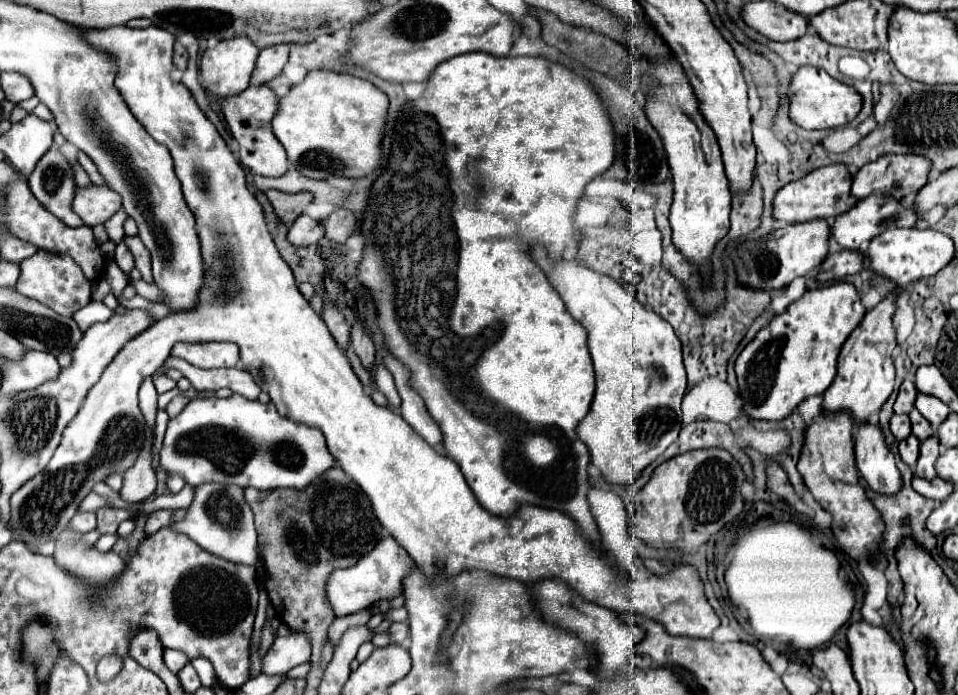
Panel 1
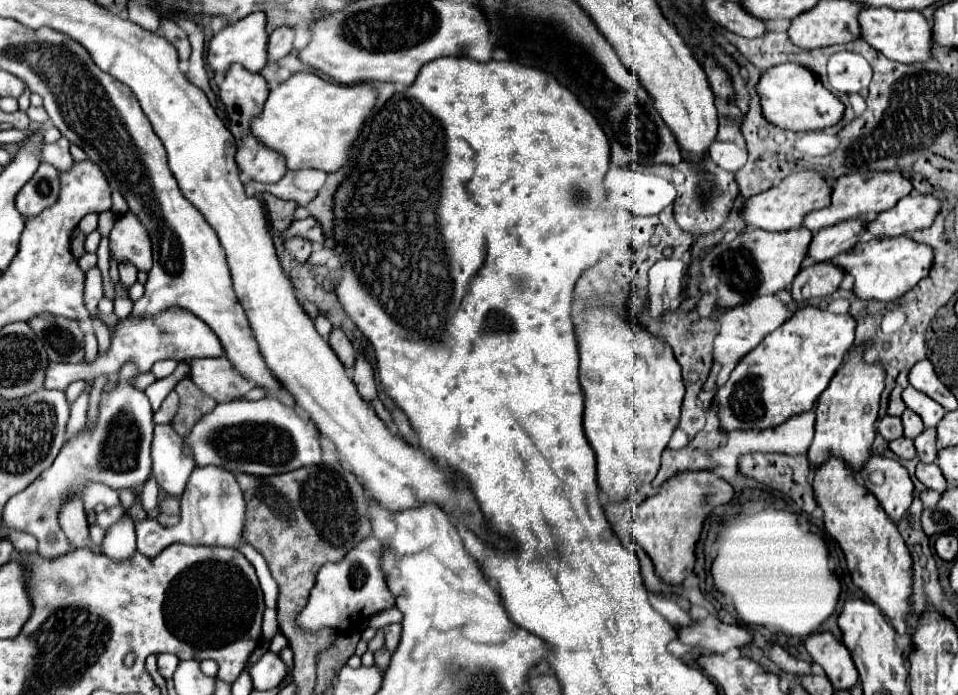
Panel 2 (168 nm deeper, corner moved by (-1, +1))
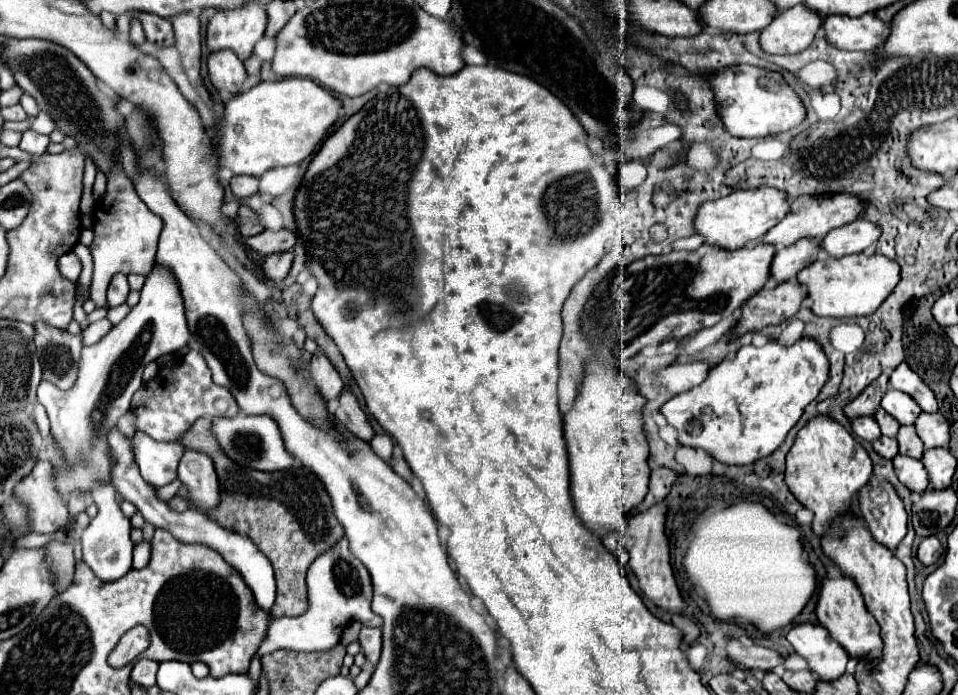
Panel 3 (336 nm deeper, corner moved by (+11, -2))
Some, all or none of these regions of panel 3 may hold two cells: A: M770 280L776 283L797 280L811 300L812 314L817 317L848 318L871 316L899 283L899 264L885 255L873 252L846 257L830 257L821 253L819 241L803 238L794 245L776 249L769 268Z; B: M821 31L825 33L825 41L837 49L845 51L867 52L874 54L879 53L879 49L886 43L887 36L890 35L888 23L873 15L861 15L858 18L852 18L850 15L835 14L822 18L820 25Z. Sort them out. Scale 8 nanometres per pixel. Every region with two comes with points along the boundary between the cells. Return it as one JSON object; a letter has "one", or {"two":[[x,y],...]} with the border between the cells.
{"A":{"two":[[820,252],[815,260],[805,266],[795,276],[796,279]]},"B":"one"}

